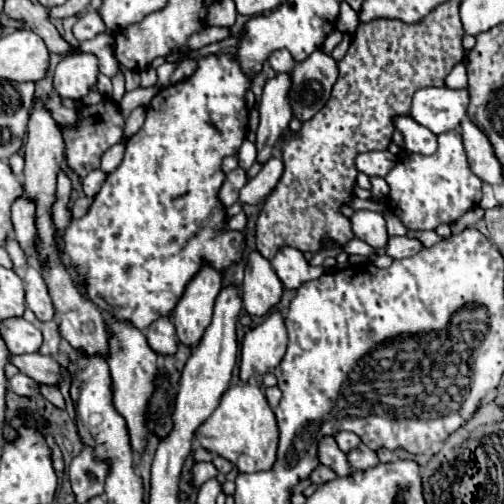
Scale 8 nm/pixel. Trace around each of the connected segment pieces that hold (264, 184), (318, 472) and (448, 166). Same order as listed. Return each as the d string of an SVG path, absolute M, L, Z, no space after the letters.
M271 157L263 165L263 169L259 171L259 175L253 177L253 179L249 179L249 183L241 189L239 201L247 203L247 205L259 205L259 203L263 203L269 197L269 193L273 191L273 187L277 185L281 173L283 173L283 161L279 157Z
M321 465L321 467L317 467L313 473L311 473L311 483L313 485L323 485L323 483L327 483L327 481L333 481L333 479L337 479L337 475L333 473L333 471L329 471L329 467L325 467L325 465Z
M459 131L439 135L439 149L433 155L403 155L385 177L389 183L389 207L409 229L435 229L439 223L455 223L481 199L481 179L473 175Z

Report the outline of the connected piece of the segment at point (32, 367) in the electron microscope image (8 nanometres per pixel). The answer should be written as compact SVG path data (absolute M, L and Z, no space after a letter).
M33 353L33 355L11 357L11 363L17 365L21 373L29 375L31 379L35 379L39 385L59 387L59 383L61 383L61 367L53 357Z

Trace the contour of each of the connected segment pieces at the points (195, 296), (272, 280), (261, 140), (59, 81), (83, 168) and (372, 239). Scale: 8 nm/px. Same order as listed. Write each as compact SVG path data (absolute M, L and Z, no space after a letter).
M207 265L191 279L171 317L179 343L195 347L201 341L201 335L211 323L221 285L221 275Z
M257 251L249 255L243 279L243 305L251 317L265 317L281 301L283 283Z
M277 73L273 79L265 83L263 97L259 103L259 129L257 129L257 161L265 163L271 157L273 143L281 137L287 129L289 121L293 119L289 91L291 91L291 75Z
M91 53L67 55L59 61L53 75L53 89L63 99L83 99L91 85L97 81L97 57Z
M103 99L97 105L83 105L77 111L77 123L61 127L63 141L65 141L65 157L69 169L73 169L79 177L85 177L89 171L99 167L103 153L121 141L125 127L125 117L121 115L119 107L111 99Z
M357 211L351 217L351 225L353 225L353 233L357 239L369 243L375 249L383 249L389 241L387 235L387 225L381 213L373 213L373 211Z

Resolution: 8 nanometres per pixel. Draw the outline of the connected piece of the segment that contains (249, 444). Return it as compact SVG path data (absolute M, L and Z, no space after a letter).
M255 383L229 387L213 415L197 429L195 439L211 453L229 459L239 469L239 473L269 471L277 461L279 445L277 419L267 403L265 393Z

